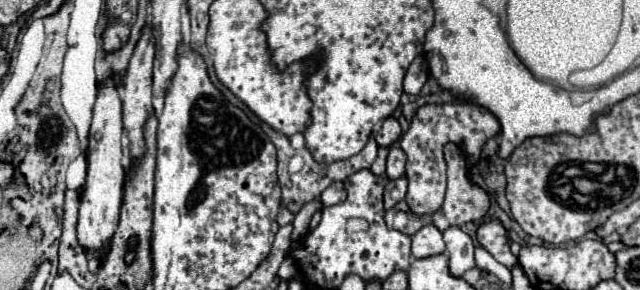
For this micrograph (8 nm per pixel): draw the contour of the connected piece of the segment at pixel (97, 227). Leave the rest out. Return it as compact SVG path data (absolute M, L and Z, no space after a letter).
M107 77L103 83L99 83L97 89L97 101L93 107L93 123L89 131L89 149L87 149L87 181L85 189L81 193L81 205L79 205L79 223L77 223L77 235L79 243L89 249L97 249L101 257L107 253L107 245L111 235L117 229L119 223L119 209L123 199L123 183L125 183L125 169L121 165L121 99L117 93L115 77Z

